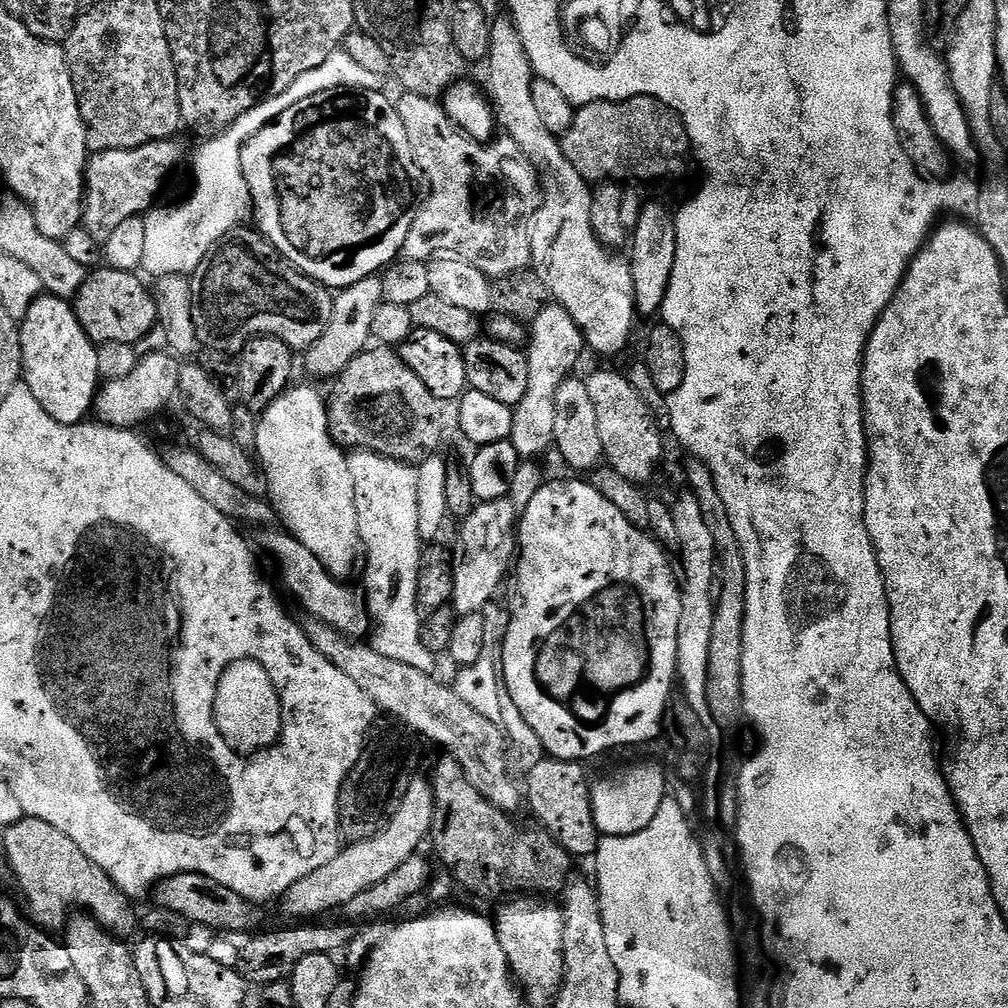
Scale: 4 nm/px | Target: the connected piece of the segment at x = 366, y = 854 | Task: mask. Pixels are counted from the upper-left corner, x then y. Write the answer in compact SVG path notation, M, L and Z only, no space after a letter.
M420 774L413 775L410 786L406 790L406 798L398 806L398 810L388 819L382 830L371 833L363 838L353 839L353 844L341 847L340 853L324 866L318 866L304 878L298 878L283 892L284 912L296 918L314 918L318 912L326 912L330 908L346 906L367 890L373 888L382 878L390 878L402 862L421 851L420 843L429 839L432 831L434 814L434 794L431 779L423 780Z

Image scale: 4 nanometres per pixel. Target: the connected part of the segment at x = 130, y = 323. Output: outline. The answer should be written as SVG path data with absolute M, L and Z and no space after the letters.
M101 266L85 277L72 305L84 332L96 345L122 342L135 345L157 323L156 302L153 293L138 278L136 272L128 272Z

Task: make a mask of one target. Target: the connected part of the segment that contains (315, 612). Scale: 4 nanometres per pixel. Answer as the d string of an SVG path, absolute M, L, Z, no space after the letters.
M261 531L259 533L260 544L276 559L285 586L292 591L293 598L308 611L307 615L334 626L334 630L338 630L343 636L367 637L370 632L370 621L363 599L358 595L357 589L355 592L354 589L347 588L344 585L347 583L343 579L328 573L326 566L322 566L322 562L318 562L318 558L314 558L314 554L310 554L310 550L306 550L306 546L302 546L302 542L289 536L287 531L276 531Z

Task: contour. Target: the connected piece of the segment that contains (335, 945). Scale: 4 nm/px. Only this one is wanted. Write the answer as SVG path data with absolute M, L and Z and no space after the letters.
M300 922L297 928L280 928L277 932L264 932L261 936L252 934L245 944L239 945L238 971L249 985L263 986L291 977L294 966L306 958L306 954L336 954L336 951L347 949L352 941L354 929L348 924L314 924Z

